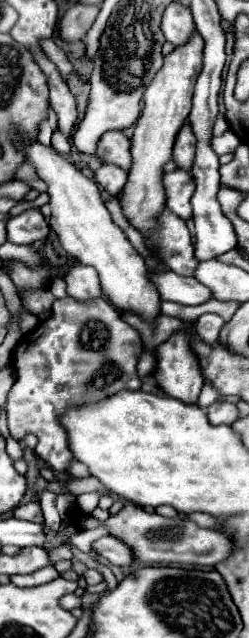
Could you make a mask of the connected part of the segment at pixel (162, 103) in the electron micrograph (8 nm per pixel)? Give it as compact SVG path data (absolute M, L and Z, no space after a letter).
M198 31L190 35L186 45L174 47L172 53L164 57L162 69L156 73L154 81L148 85L142 101L142 115L136 121L136 131L132 137L132 167L128 171L128 183L124 187L124 197L120 201L124 209L124 217L142 233L146 235L154 229L154 221L166 209L166 195L162 187L162 167L172 159L174 139L190 115L192 109L192 95L196 79L202 71L202 49L204 41Z

